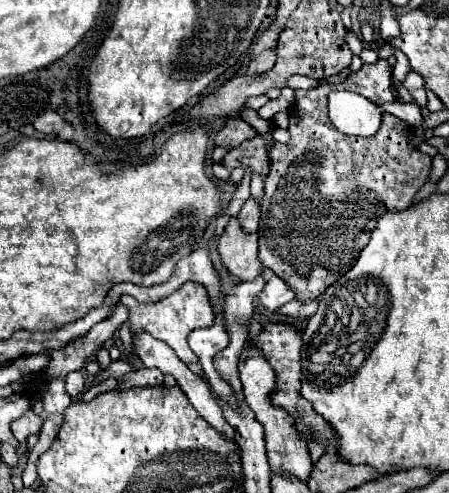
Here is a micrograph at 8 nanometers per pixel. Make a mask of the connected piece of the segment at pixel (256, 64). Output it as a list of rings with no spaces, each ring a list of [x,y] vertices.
[[[267,48],[267,50],[263,50],[257,58],[253,58],[253,60],[249,62],[249,70],[247,70],[247,74],[253,76],[253,74],[267,72],[267,70],[273,68],[275,60],[277,60],[277,52],[275,52],[275,48]]]

